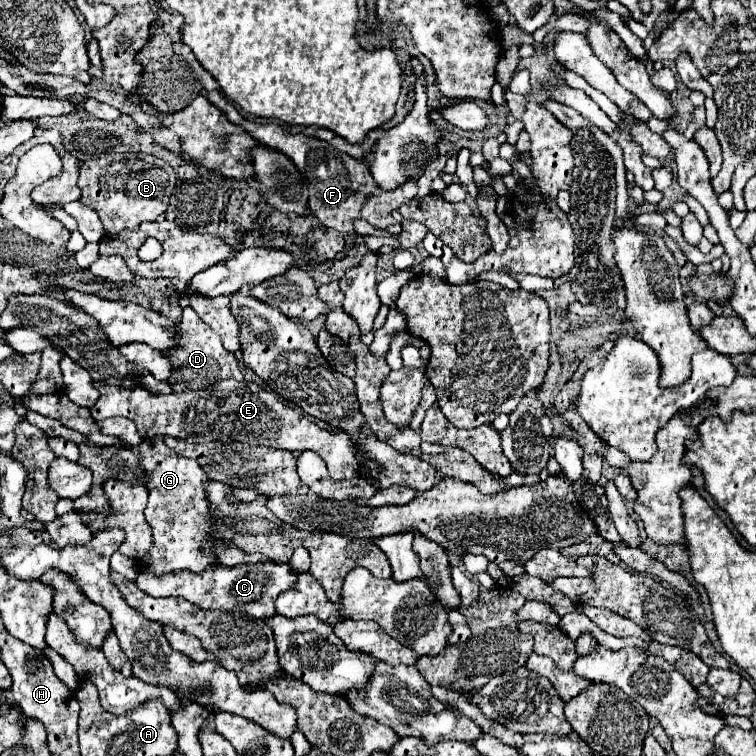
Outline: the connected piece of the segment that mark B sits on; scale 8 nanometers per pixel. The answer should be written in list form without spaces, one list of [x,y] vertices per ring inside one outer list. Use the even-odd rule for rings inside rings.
[[[121,153],[85,161],[81,165],[77,185],[81,187],[81,201],[95,209],[105,231],[115,235],[123,229],[137,231],[143,221],[155,221],[159,215],[163,215],[169,207],[175,181],[177,173],[169,163],[145,153]]]

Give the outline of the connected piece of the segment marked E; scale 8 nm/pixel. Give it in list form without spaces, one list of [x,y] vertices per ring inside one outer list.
[[[219,381],[209,389],[169,395],[155,395],[143,387],[115,389],[111,393],[99,395],[95,405],[91,407],[91,415],[97,421],[107,417],[127,417],[135,423],[143,439],[149,439],[153,435],[169,435],[191,443],[225,441],[239,443],[239,447],[265,445],[287,451],[311,449],[327,463],[329,475],[333,479],[353,479],[355,475],[359,475],[361,465],[353,453],[353,443],[343,429],[339,431],[333,427],[323,427],[311,415],[277,401],[277,397],[265,387],[265,383],[257,385],[251,381]]]

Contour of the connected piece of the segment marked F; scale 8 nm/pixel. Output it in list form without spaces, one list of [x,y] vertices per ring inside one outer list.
[[[205,91],[205,97],[215,107],[219,107],[227,115],[227,119],[231,123],[243,127],[253,139],[257,139],[259,143],[271,145],[277,151],[287,153],[287,157],[301,171],[303,181],[307,181],[309,209],[319,219],[319,223],[329,227],[329,229],[337,229],[341,233],[351,233],[353,231],[353,219],[365,219],[373,227],[391,233],[393,231],[393,217],[391,217],[391,213],[395,209],[399,209],[403,203],[411,201],[415,197],[415,193],[417,193],[417,185],[415,185],[413,179],[407,179],[403,185],[397,185],[395,189],[385,191],[385,189],[381,189],[375,183],[375,179],[369,173],[369,165],[365,161],[353,159],[351,155],[337,151],[327,141],[315,139],[315,137],[305,135],[305,133],[295,133],[295,135],[287,133],[287,129],[283,129],[277,123],[249,121],[249,119],[241,117],[241,113],[231,105],[231,101],[227,101],[219,91]]]

